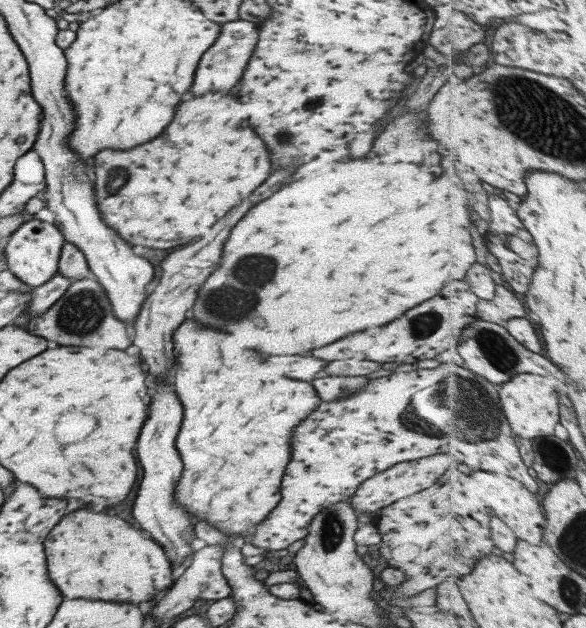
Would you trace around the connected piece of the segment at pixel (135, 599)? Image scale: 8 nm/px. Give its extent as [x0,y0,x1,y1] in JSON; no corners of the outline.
[44,508,176,604]

